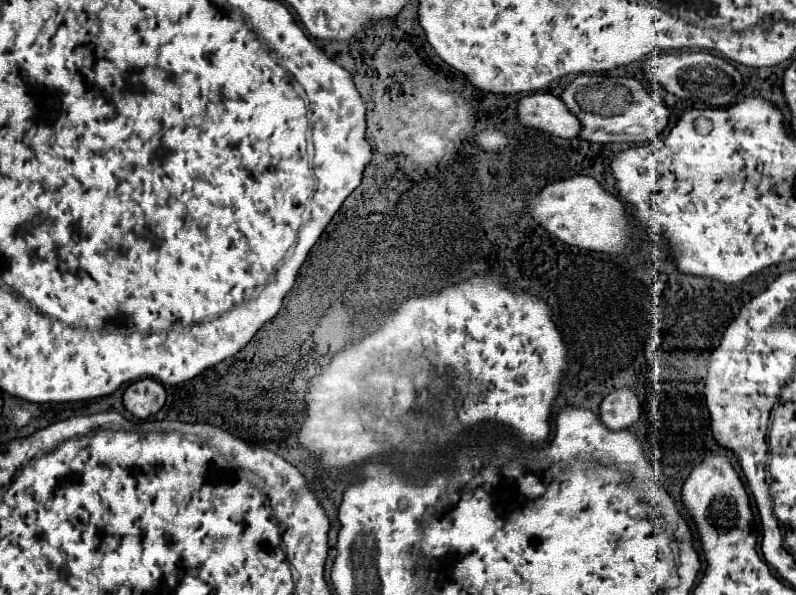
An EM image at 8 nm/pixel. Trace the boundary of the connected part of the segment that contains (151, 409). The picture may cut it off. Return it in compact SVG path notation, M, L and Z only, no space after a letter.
M142 378L132 382L124 392L124 406L136 418L148 418L156 414L166 402L166 392L160 382L152 378Z

